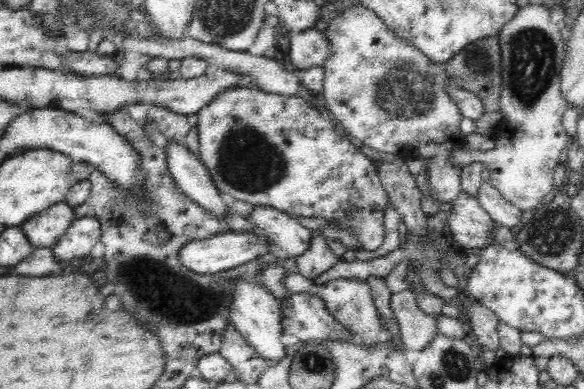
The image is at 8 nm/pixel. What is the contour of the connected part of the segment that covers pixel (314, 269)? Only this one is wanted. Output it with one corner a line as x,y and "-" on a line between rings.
311,230
310,242
302,254
294,257
297,271
310,280
317,277
324,269
335,265
337,256
329,246
329,239
321,230

